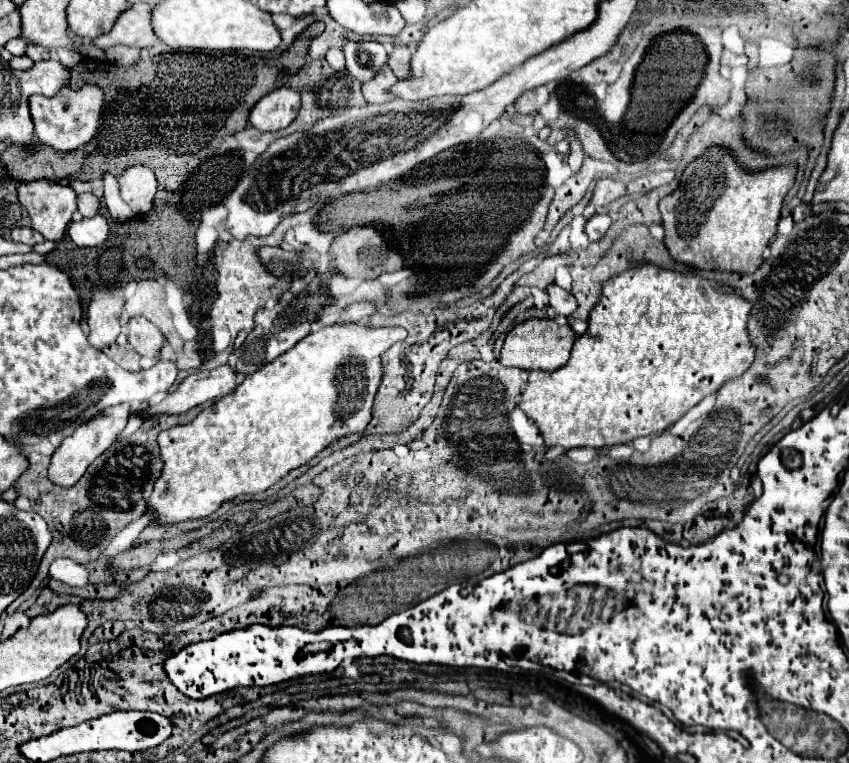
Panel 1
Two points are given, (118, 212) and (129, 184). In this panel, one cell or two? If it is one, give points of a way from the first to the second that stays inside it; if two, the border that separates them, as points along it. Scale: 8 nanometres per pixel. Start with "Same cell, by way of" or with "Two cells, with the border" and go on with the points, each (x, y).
Two cells, with the border (117, 177), (120, 196), (122, 197), (122, 200), (126, 202), (126, 204), (133, 210), (133, 213), (135, 215)

